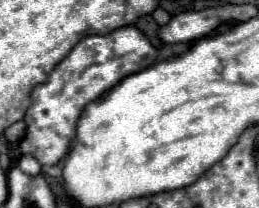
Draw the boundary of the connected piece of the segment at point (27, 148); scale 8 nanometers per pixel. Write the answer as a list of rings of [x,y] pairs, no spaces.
[[[127,25],[127,27],[121,27],[121,29],[115,29],[115,31],[111,31],[111,33],[107,33],[107,35],[91,35],[91,37],[85,37],[85,39],[81,39],[73,49],[71,49],[71,53],[63,59],[63,61],[59,61],[57,63],[57,67],[49,73],[49,79],[43,83],[43,85],[37,85],[35,89],[31,92],[31,105],[28,108],[26,115],[24,117],[25,125],[27,125],[27,129],[25,129],[25,137],[21,139],[21,153],[23,155],[31,155],[31,157],[35,157],[41,165],[57,165],[65,155],[67,155],[67,151],[69,151],[69,141],[73,139],[73,135],[75,135],[75,125],[77,125],[77,119],[79,119],[79,113],[83,111],[83,107],[85,105],[89,105],[91,101],[97,101],[103,93],[107,93],[107,89],[113,89],[119,81],[123,81],[123,77],[127,77],[127,73],[139,73],[139,69],[147,69],[147,67],[151,67],[153,65],[153,61],[155,61],[155,57],[157,57],[157,49],[149,43],[149,39],[137,29],[137,27],[133,27],[133,25]]]

